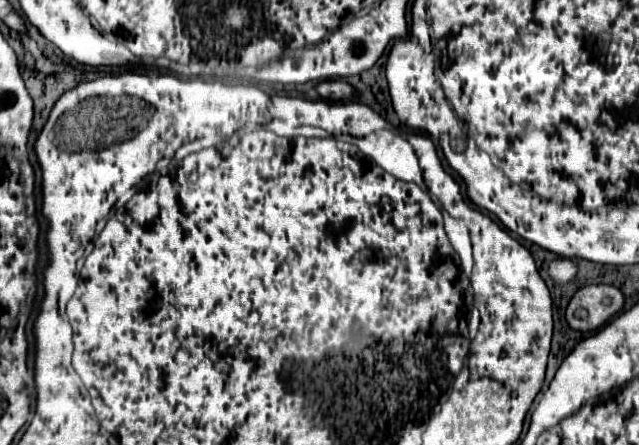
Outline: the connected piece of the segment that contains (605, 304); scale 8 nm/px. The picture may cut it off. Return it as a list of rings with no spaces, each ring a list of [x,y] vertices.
[[[611,285],[581,287],[569,301],[565,319],[575,331],[595,331],[623,307],[623,293]]]

